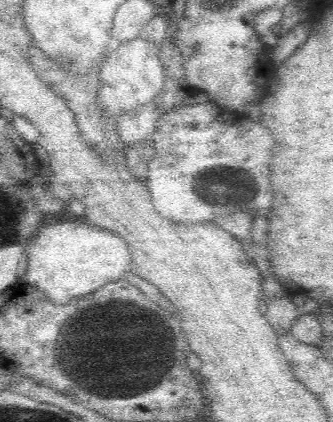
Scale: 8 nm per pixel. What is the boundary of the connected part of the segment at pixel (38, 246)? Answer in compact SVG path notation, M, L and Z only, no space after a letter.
M65 221L39 231L25 246L24 260L27 261L27 272L22 281L37 286L53 303L67 303L93 293L109 281L121 279L131 263L131 255L121 237L97 227L87 227L79 221Z

